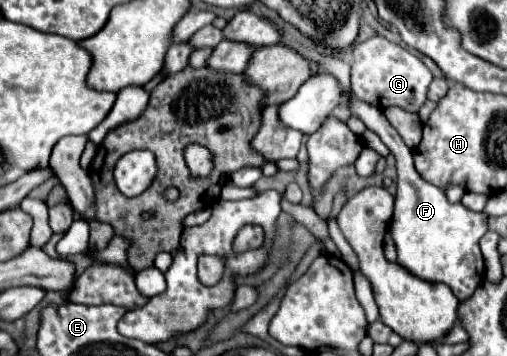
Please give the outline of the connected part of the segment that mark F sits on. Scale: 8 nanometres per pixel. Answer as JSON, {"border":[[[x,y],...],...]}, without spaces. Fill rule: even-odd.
{"border":[[[353,96],[345,104],[357,118],[365,122],[369,130],[383,140],[383,144],[395,156],[397,196],[395,214],[391,220],[391,238],[397,248],[397,264],[425,282],[447,284],[459,302],[467,300],[485,278],[485,262],[481,258],[479,238],[487,232],[487,216],[483,212],[465,208],[463,204],[447,202],[443,190],[437,190],[437,186],[421,180],[415,166],[409,162],[409,148],[381,110],[365,102],[357,102]]]}

